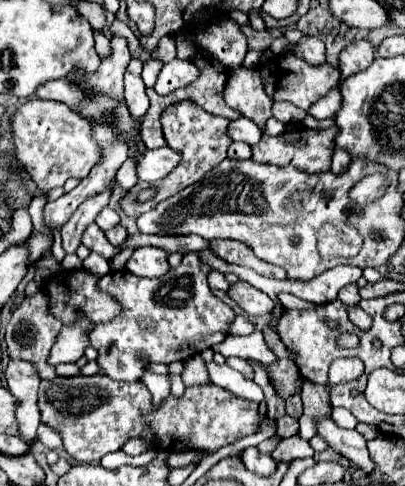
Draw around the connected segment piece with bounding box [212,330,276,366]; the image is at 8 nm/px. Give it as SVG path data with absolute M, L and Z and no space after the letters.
M254 330L248 336L226 336L220 344L214 344L212 350L220 352L225 358L240 357L260 360L266 366L276 360L276 356L264 344L264 336L260 330Z

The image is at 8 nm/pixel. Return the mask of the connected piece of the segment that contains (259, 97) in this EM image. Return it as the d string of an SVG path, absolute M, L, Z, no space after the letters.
M240 66L236 68L236 72L230 72L224 100L230 108L240 110L242 116L250 118L260 128L264 128L266 120L270 118L272 98L264 92L264 82L258 68Z

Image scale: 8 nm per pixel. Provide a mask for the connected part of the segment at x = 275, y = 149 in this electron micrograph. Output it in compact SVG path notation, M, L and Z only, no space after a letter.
M302 128L302 130L284 132L284 134L278 134L278 136L266 136L266 134L264 134L262 140L252 146L252 160L266 162L266 164L278 164L278 166L292 164L292 166L302 168L302 170L306 170L306 172L310 172L310 174L314 174L314 172L324 172L324 170L330 168L336 134L338 134L336 128L328 128L328 130Z

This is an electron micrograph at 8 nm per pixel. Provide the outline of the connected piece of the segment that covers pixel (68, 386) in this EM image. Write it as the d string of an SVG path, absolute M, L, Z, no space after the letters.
M106 374L96 376L72 376L72 378L54 378L54 380L42 380L38 388L38 408L42 414L42 422L50 428L56 428L62 434L64 450L78 462L86 464L98 464L102 456L115 452L123 447L130 438L146 438L155 442L156 449L170 452L182 452L187 450L218 450L226 444L232 444L248 434L254 434L260 428L260 414L258 404L252 400L244 400L240 396L234 396L232 392L214 386L190 386L184 390L182 398L168 396L160 406L152 404L152 394L146 388L142 380L138 382L116 382Z

